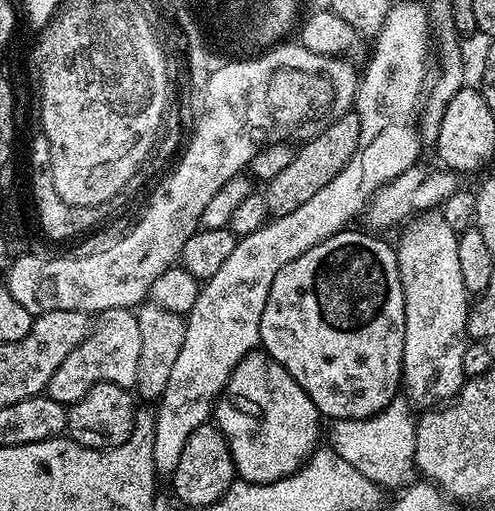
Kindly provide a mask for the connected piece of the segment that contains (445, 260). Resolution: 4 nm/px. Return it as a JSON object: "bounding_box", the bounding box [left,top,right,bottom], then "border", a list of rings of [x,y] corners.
{"bounding_box":[394,213,470,409],"border":[[[438,213],[421,214],[412,222],[407,224],[409,227],[405,229],[400,244],[397,242],[394,247],[404,294],[402,387],[405,392],[408,390],[407,398],[417,408],[428,409],[433,405],[455,399],[466,382],[462,357],[466,357],[466,349],[470,342],[468,338],[470,296],[462,281],[462,264],[458,262],[458,233],[450,229],[450,225],[446,225],[446,221]]]}

